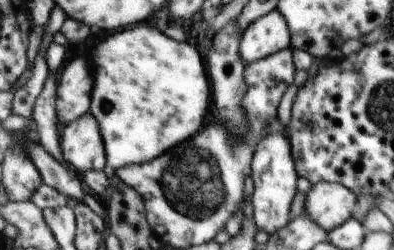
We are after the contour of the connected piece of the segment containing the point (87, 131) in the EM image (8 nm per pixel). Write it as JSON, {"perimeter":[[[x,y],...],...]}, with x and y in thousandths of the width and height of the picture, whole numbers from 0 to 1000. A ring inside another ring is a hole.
{"perimeter":[[[226,448],[160,508],[152,588],[160,648],[206,704],[218,680],[261,684],[272,664],[259,516],[249,476]]]}

